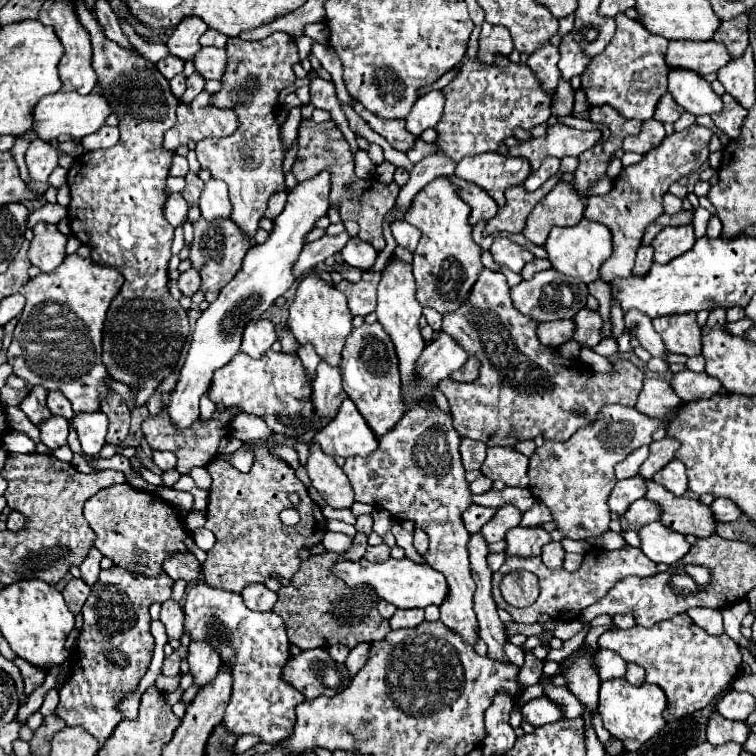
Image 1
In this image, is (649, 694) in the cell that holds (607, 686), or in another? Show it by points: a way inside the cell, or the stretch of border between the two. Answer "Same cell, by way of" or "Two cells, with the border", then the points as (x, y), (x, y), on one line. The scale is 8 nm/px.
Same cell, by way of (625, 703)

